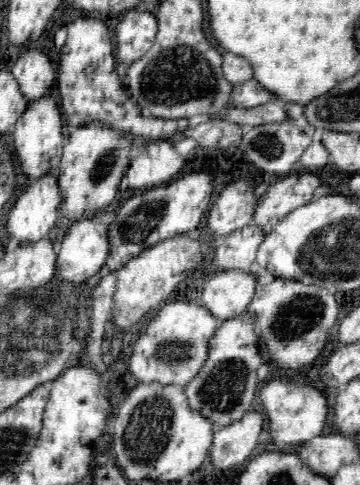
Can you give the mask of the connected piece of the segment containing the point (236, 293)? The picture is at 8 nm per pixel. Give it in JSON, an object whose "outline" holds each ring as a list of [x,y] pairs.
{"outline":[[[231,268],[218,271],[204,284],[204,294],[198,302],[219,322],[236,318],[247,312],[254,298],[256,277],[250,270]]]}

